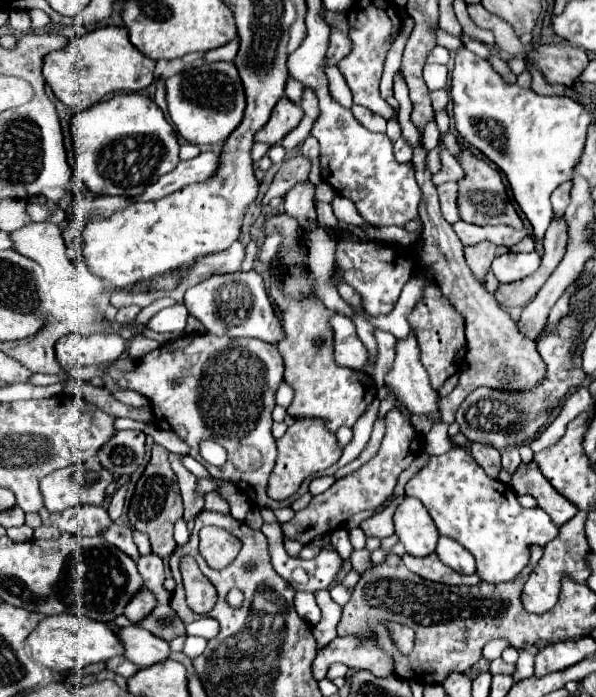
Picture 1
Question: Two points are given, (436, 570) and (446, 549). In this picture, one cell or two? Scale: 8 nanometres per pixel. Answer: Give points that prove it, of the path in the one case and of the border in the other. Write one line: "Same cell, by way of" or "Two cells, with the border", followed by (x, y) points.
Two cells, with the border (436, 553), (441, 562), (455, 570), (455, 572), (466, 575), (476, 573)

